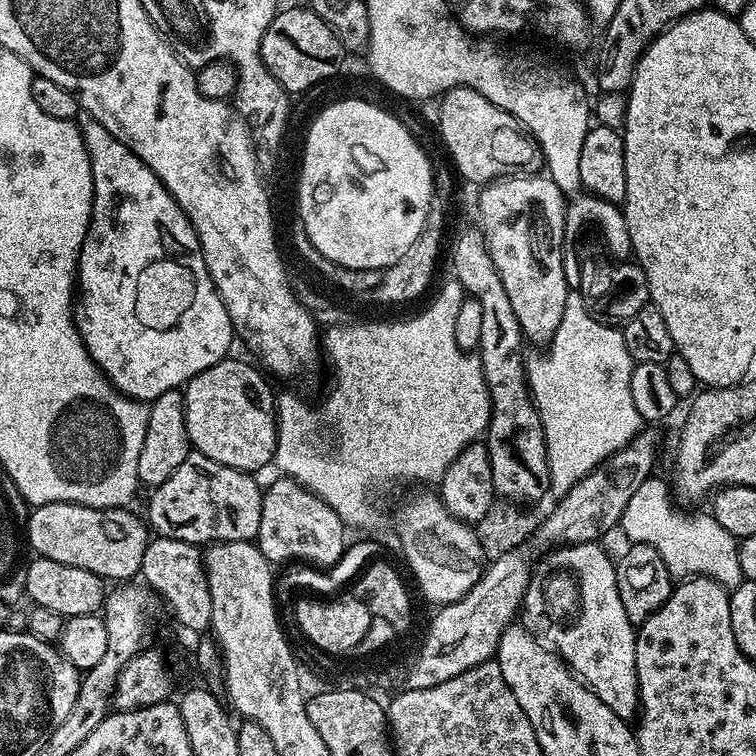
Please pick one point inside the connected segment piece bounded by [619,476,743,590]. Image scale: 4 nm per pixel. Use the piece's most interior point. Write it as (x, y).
(690, 545)

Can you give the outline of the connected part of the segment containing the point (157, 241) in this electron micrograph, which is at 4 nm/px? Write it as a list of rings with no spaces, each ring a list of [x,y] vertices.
[[[85,119],[80,124],[80,133],[84,139],[84,145],[90,158],[90,174],[92,175],[92,217],[88,223],[88,229],[82,242],[80,261],[76,263],[76,275],[78,277],[78,299],[74,304],[76,328],[80,332],[82,342],[90,354],[90,358],[100,368],[100,371],[108,377],[109,384],[117,392],[130,397],[137,402],[151,402],[162,394],[175,392],[181,386],[193,380],[202,370],[214,366],[218,361],[225,359],[234,344],[234,333],[230,314],[226,314],[226,306],[206,270],[206,262],[202,258],[202,246],[196,237],[194,226],[186,218],[186,214],[178,206],[176,199],[166,190],[166,186],[126,145],[118,142],[114,134],[106,130],[97,120]]]

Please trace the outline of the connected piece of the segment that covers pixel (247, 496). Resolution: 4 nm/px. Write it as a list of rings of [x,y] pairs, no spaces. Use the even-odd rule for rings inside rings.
[[[192,450],[157,488],[151,489],[147,523],[156,536],[178,538],[197,546],[222,541],[253,541],[261,525],[263,489],[249,472],[222,465]]]

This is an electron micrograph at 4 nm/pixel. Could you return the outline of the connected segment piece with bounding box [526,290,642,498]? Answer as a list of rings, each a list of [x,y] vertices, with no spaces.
[[[569,291],[562,322],[543,352],[544,356],[536,356],[533,360],[531,357],[527,361],[526,379],[544,427],[550,492],[553,497],[559,498],[599,464],[609,460],[618,449],[625,448],[642,431],[642,421],[630,394],[634,361],[630,350],[626,350],[623,331],[611,323],[596,319],[584,305],[579,291]]]

